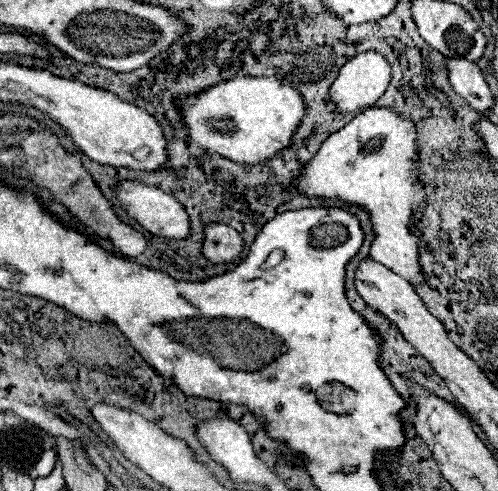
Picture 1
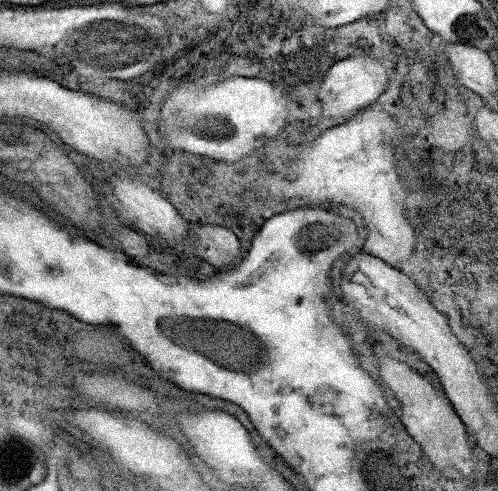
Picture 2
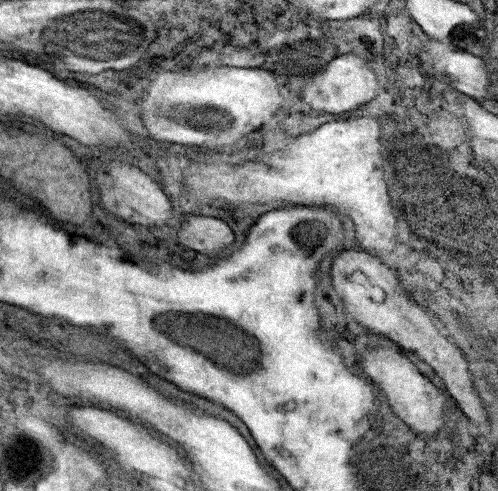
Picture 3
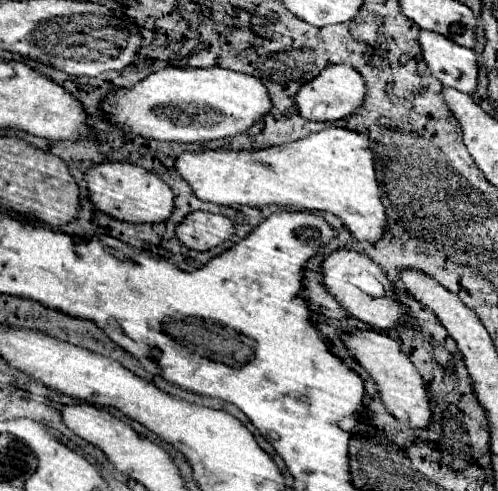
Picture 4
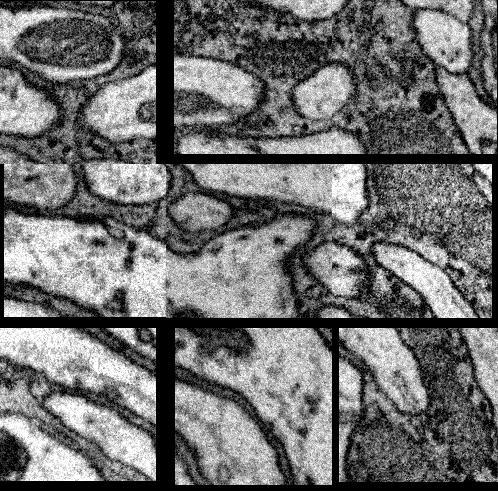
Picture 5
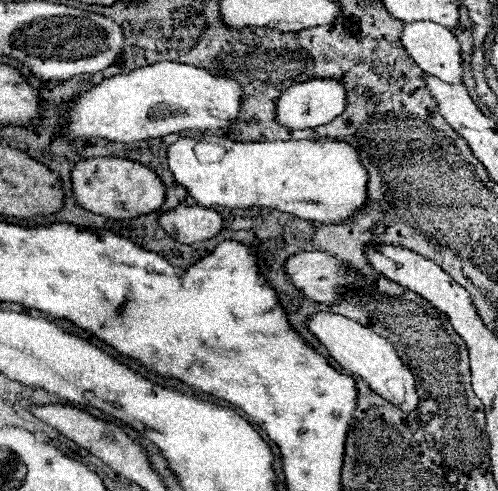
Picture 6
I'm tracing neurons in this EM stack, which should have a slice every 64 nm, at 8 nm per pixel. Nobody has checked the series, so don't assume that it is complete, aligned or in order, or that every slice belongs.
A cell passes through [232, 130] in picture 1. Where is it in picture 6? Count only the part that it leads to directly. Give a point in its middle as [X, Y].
[167, 98]

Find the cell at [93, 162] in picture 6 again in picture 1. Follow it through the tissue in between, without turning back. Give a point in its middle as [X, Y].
[157, 212]

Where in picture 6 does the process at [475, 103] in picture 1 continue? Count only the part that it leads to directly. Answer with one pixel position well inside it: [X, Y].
[437, 51]

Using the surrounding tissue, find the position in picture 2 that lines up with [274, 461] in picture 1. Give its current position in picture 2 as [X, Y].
[269, 460]

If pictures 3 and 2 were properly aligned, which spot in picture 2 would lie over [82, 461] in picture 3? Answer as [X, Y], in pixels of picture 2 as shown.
[73, 467]

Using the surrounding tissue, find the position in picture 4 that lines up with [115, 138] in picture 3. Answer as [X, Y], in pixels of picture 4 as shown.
[116, 142]

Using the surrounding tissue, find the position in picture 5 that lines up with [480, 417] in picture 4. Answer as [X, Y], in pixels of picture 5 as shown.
[490, 409]

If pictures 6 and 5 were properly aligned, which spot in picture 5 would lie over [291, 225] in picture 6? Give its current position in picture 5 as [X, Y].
[300, 218]

